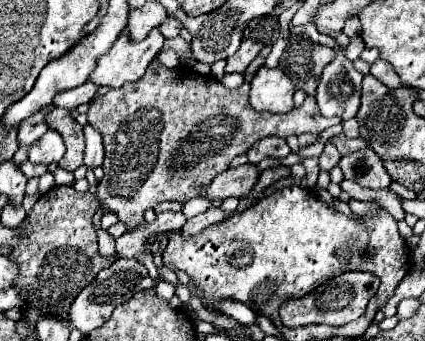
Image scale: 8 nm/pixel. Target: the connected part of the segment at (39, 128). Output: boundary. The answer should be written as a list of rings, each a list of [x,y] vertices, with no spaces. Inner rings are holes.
[[[55,104],[53,106],[47,106],[47,108],[43,108],[41,112],[37,112],[35,114],[35,118],[29,118],[29,120],[25,120],[23,124],[21,124],[21,128],[19,128],[19,134],[17,134],[17,140],[19,140],[19,144],[25,144],[25,146],[29,146],[29,144],[33,144],[33,142],[37,142],[45,132],[47,132],[47,124],[45,124],[45,116],[51,112],[55,108]]]

